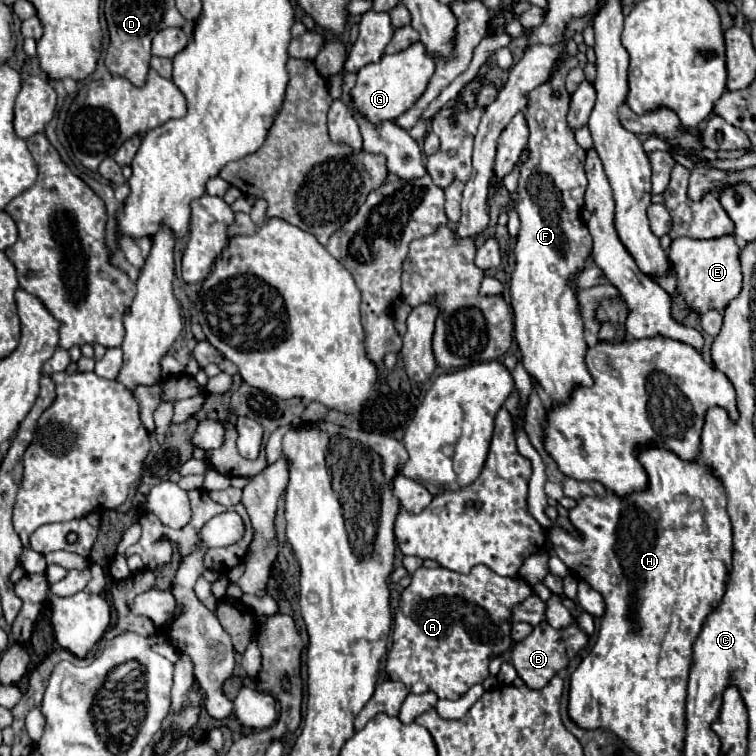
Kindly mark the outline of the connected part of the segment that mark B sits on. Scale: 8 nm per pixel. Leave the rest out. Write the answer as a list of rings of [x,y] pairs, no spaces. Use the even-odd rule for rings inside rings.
[[[541,621],[539,625],[533,627],[533,633],[527,639],[513,645],[511,663],[527,687],[541,689],[553,679],[553,675],[557,671],[561,671],[569,665],[569,661],[587,645],[587,641],[589,641],[589,637],[577,623],[573,623],[565,629],[555,629],[547,621]]]

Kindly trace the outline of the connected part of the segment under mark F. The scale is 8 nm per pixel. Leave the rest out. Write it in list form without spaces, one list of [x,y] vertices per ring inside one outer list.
[[[565,49],[557,59],[557,67],[553,75],[539,87],[535,87],[529,95],[529,103],[525,109],[527,125],[529,125],[529,145],[527,145],[527,161],[521,165],[521,177],[517,187],[517,213],[521,219],[521,229],[515,245],[515,271],[511,277],[511,307],[515,315],[515,339],[519,343],[519,351],[523,357],[523,365],[527,373],[551,395],[553,403],[565,401],[573,387],[577,385],[593,385],[593,379],[585,367],[585,349],[587,343],[583,339],[583,319],[579,313],[577,289],[571,285],[571,279],[577,277],[585,269],[585,263],[591,255],[591,235],[587,225],[581,221],[583,195],[587,189],[587,177],[583,169],[585,151],[575,141],[575,133],[567,123],[569,101],[565,101],[565,75],[571,67],[577,67],[579,61],[573,57],[565,57]]]

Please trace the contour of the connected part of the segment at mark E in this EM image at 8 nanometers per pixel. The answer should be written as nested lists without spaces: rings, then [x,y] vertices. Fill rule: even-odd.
[[[731,235],[699,241],[689,237],[679,237],[671,243],[667,257],[671,259],[671,273],[677,279],[677,293],[683,301],[699,315],[709,309],[723,311],[727,303],[741,291],[741,267],[739,267],[739,247]]]

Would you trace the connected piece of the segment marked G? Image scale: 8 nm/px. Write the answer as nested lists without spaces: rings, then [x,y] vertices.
[[[413,43],[395,55],[383,55],[379,63],[369,63],[359,69],[357,83],[351,89],[351,109],[355,115],[367,119],[375,127],[379,127],[383,121],[393,121],[415,105],[415,101],[427,89],[433,71],[435,61],[425,53],[423,43]]]

